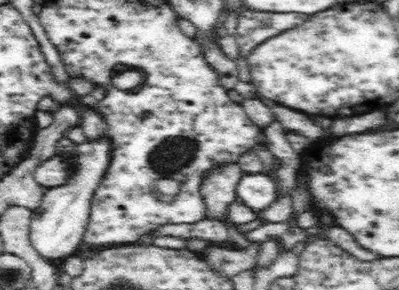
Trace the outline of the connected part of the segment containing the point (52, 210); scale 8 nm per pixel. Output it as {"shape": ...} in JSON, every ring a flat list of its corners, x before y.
{"shape":[[105,135,95,141,85,140,73,143,61,139,55,145,55,155,72,163,73,173,62,186,48,188,44,193,41,205,31,218,29,239,32,246,46,259,63,258,77,254,77,247,84,241,84,233,89,225,91,204,94,193,105,177,112,162,114,143]]}

